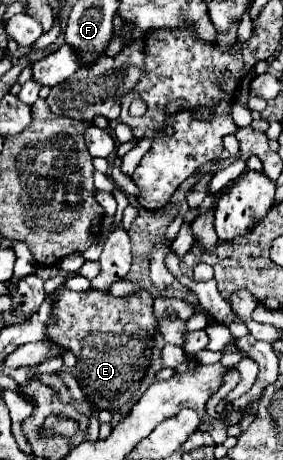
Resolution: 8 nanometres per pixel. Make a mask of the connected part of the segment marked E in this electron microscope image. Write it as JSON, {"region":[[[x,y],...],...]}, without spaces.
{"region":[[[61,289],[61,291],[53,291],[51,293],[53,299],[53,311],[51,315],[55,317],[55,321],[47,321],[47,339],[57,343],[63,349],[69,349],[75,357],[75,369],[73,375],[79,381],[79,387],[83,389],[83,393],[87,395],[87,399],[93,403],[95,409],[109,409],[111,413],[127,413],[127,409],[131,409],[131,405],[123,405],[133,401],[133,397],[139,391],[141,379],[145,375],[145,371],[151,365],[151,349],[155,347],[155,333],[157,333],[157,321],[153,315],[153,295],[149,291],[143,291],[141,295],[133,295],[133,297],[113,297],[107,291],[97,291],[97,289],[89,289],[89,291],[69,291],[69,289]]]}

